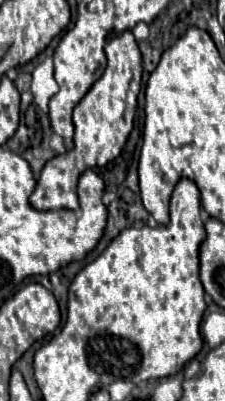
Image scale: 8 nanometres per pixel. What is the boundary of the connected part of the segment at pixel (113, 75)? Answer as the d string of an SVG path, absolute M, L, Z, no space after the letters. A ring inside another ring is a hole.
M125 30L119 36L111 38L105 46L107 54L107 68L103 76L91 86L91 90L83 96L83 100L73 110L73 124L75 124L75 148L67 154L51 158L37 182L35 192L31 194L29 202L37 210L79 210L79 194L77 194L77 180L87 168L105 166L115 160L125 142L129 132L133 130L133 118L137 110L137 96L141 90L141 52L137 46L135 36Z

